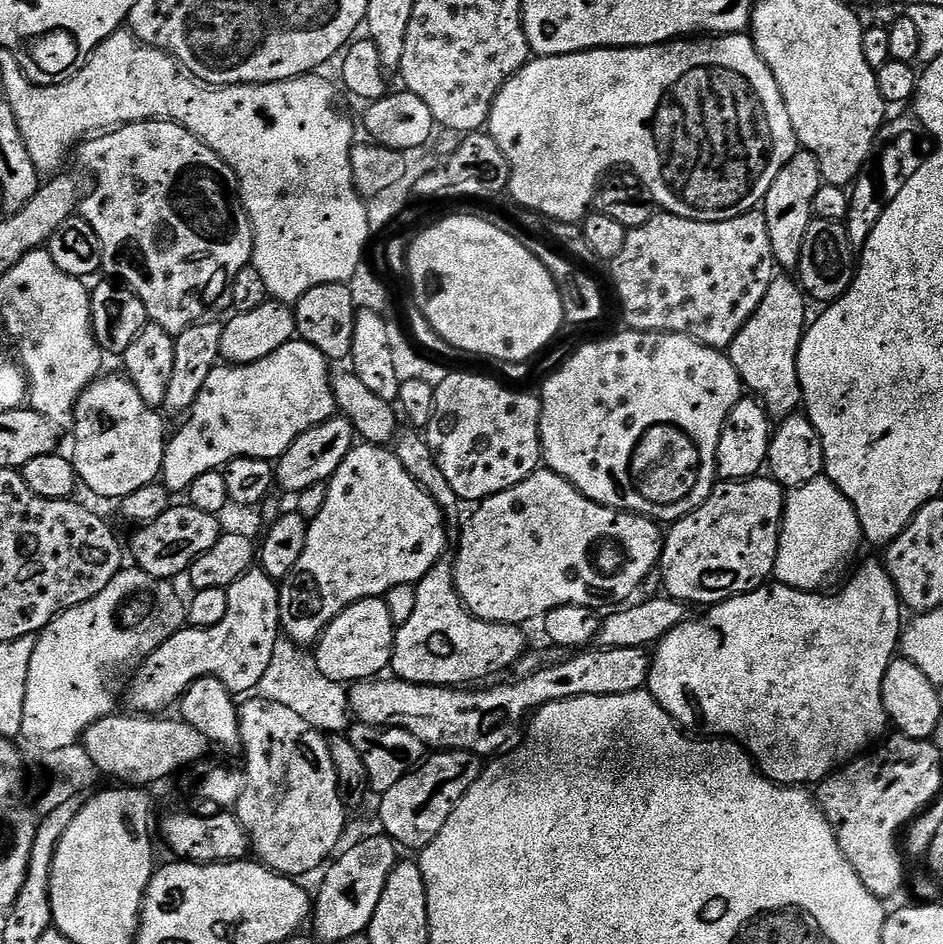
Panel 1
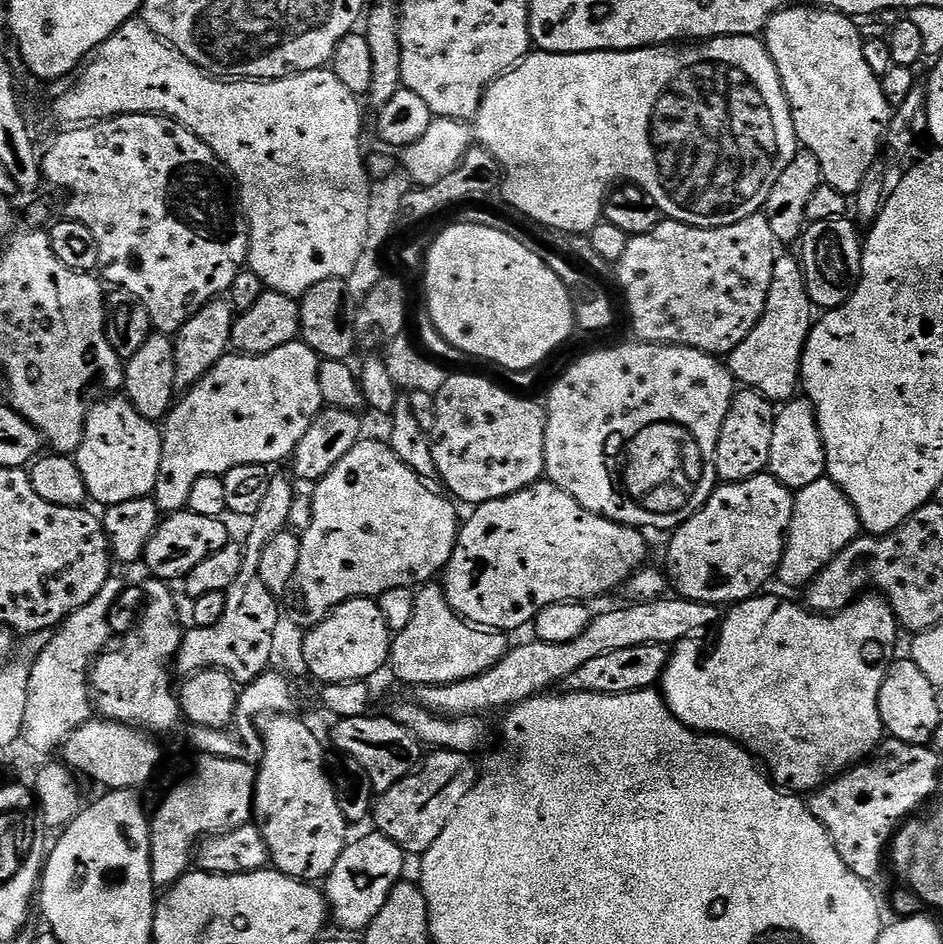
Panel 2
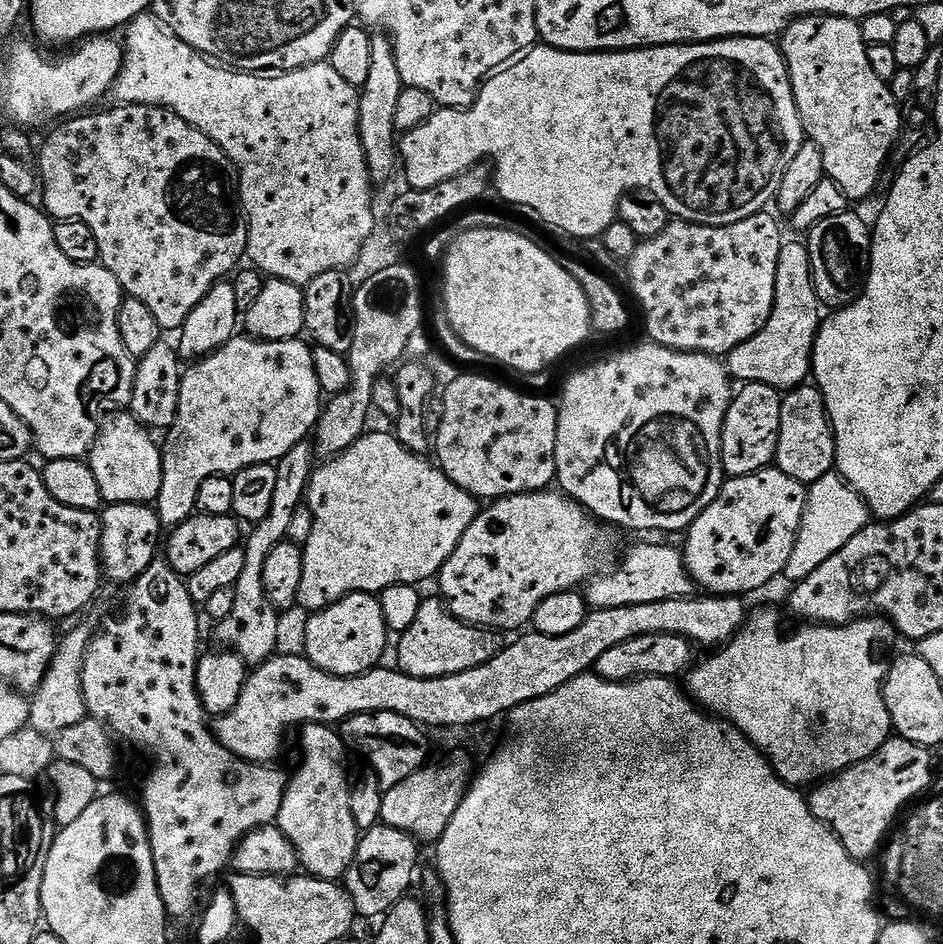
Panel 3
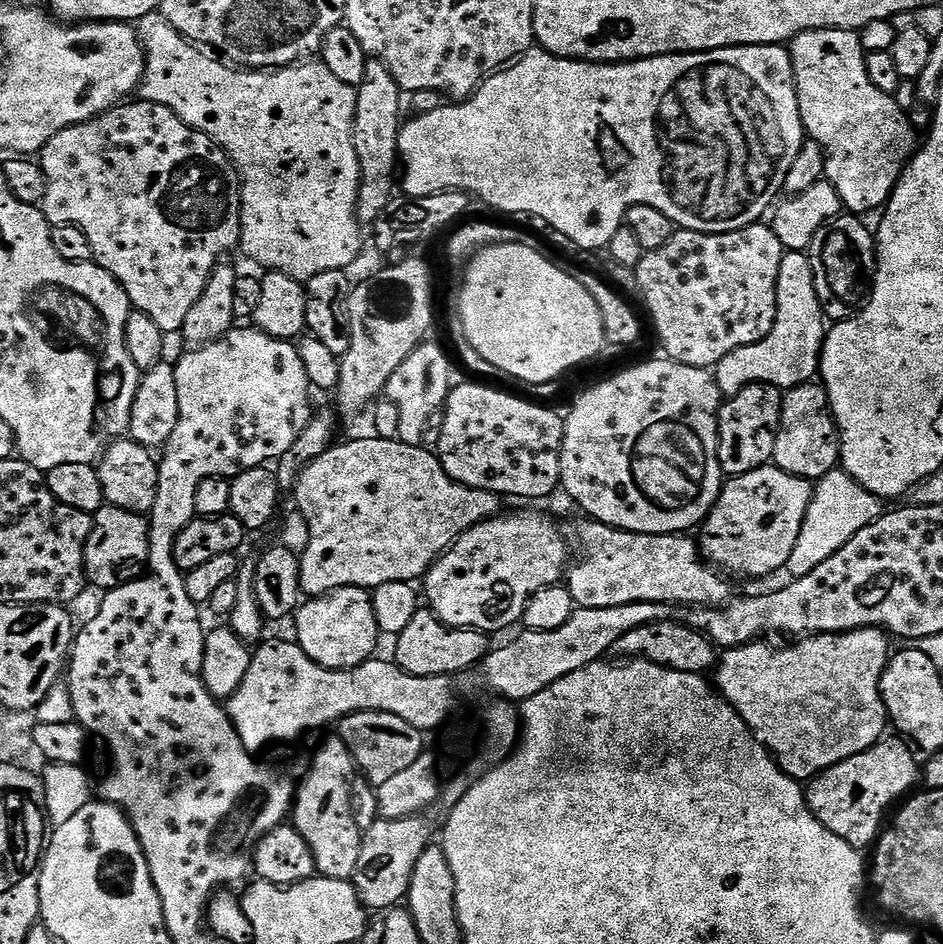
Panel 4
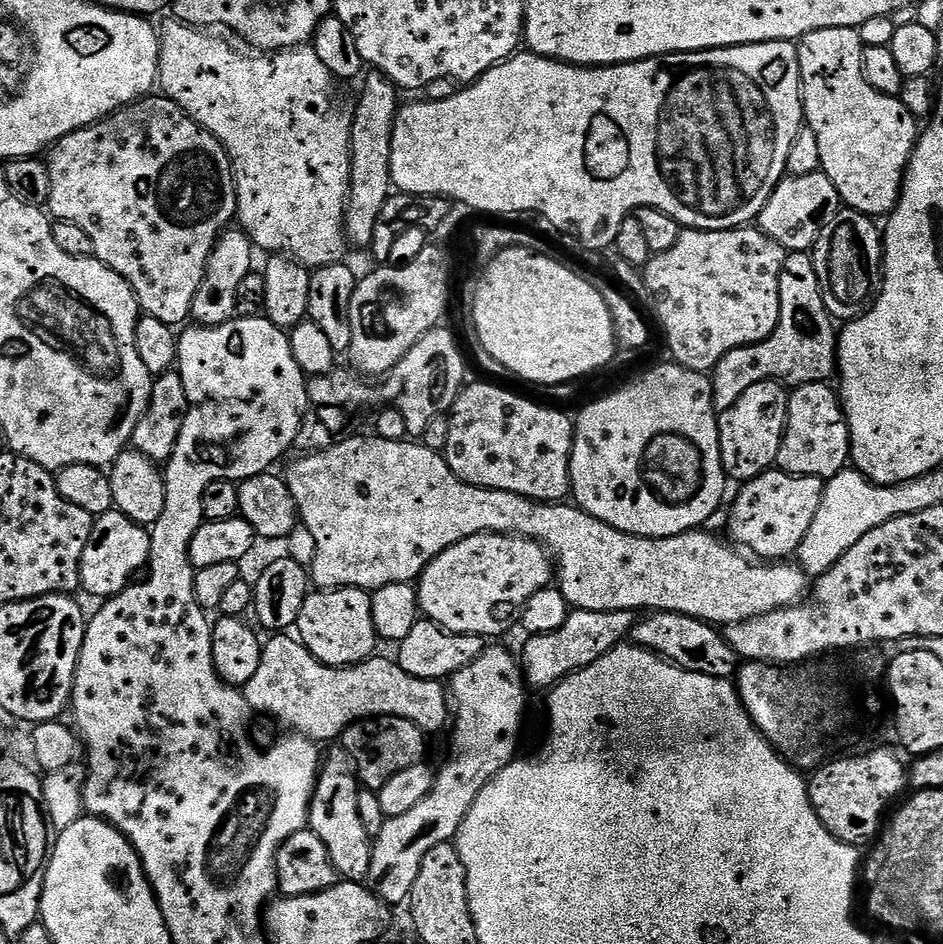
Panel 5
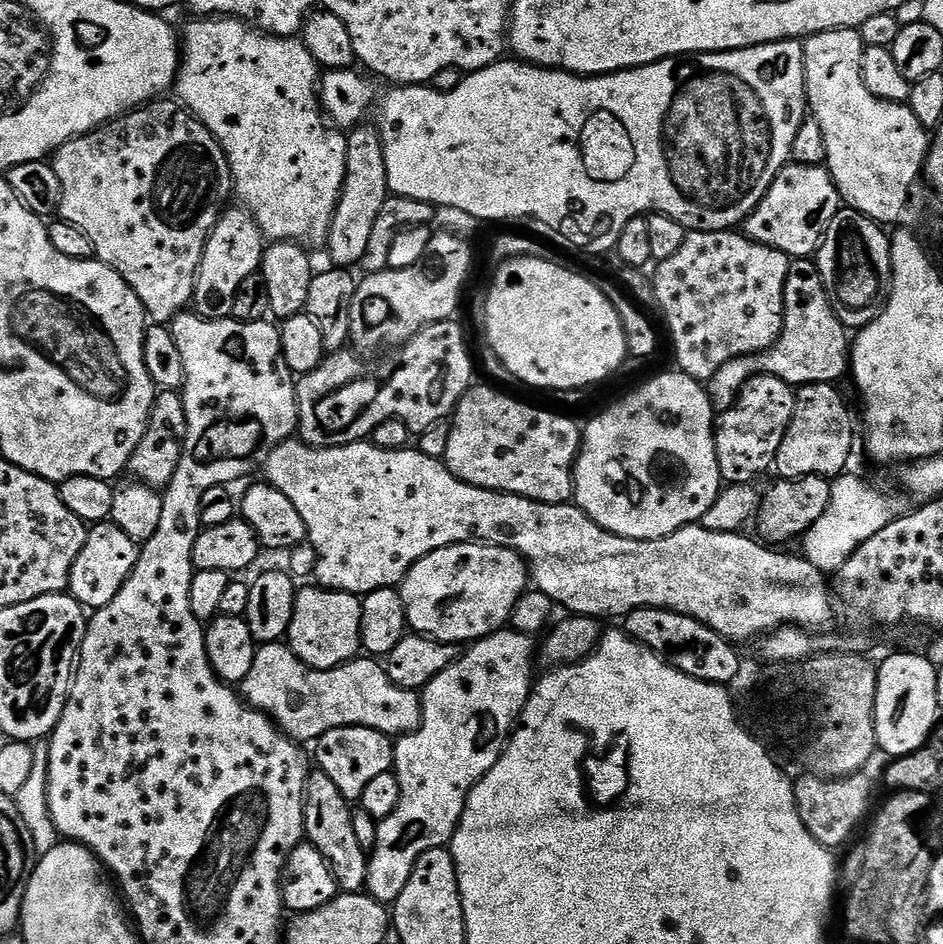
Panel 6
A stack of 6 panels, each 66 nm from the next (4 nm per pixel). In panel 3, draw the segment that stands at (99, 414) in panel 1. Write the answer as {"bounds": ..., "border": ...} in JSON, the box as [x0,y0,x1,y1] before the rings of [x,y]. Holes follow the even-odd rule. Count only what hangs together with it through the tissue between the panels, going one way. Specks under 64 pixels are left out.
{"bounds":[86,414,162,504],"border":[[[113,414],[101,423],[100,433],[88,451],[86,463],[98,482],[100,499],[110,504],[152,504],[162,490],[162,452],[152,441],[153,433],[130,414]]]}

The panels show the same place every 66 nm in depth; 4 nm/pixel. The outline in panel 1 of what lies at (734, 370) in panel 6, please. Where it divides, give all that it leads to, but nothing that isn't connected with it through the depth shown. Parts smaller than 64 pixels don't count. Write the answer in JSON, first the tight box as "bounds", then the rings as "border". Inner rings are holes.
{"bounds":[726,275,809,418],"border":[[[777,275],[756,313],[746,322],[746,326],[742,326],[742,330],[738,330],[738,338],[734,338],[726,350],[747,391],[749,388],[752,391],[749,393],[763,404],[773,418],[793,415],[802,404],[796,359],[809,316],[804,305],[804,289],[788,276],[791,275]]]}

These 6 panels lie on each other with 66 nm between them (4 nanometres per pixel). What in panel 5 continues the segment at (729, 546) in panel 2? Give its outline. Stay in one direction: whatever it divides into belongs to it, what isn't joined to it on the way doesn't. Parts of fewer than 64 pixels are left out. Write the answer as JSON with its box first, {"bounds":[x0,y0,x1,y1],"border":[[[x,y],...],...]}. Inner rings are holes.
{"bounds":[726,470,825,562],"border":[[[769,470],[758,478],[743,481],[732,504],[732,516],[730,512],[726,520],[731,543],[764,562],[784,562],[795,557],[802,538],[806,538],[806,530],[810,530],[810,522],[814,522],[814,514],[818,514],[818,506],[822,506],[824,486],[825,481],[818,478],[792,476],[779,470]]]}

